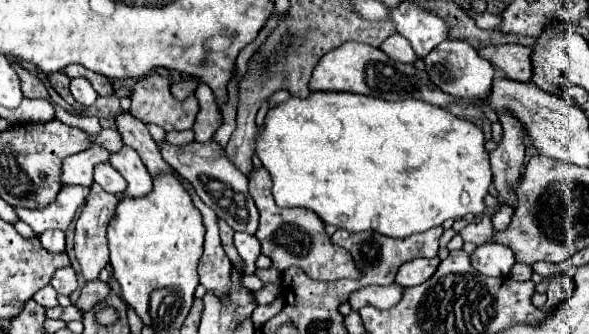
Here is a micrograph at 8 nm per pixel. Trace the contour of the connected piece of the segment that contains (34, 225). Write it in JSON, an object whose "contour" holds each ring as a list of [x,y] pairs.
{"contour":[[[62,188],[52,204],[40,208],[16,208],[16,212],[20,212],[20,220],[24,220],[36,234],[42,234],[44,230],[66,230],[88,192],[90,188]]]}

